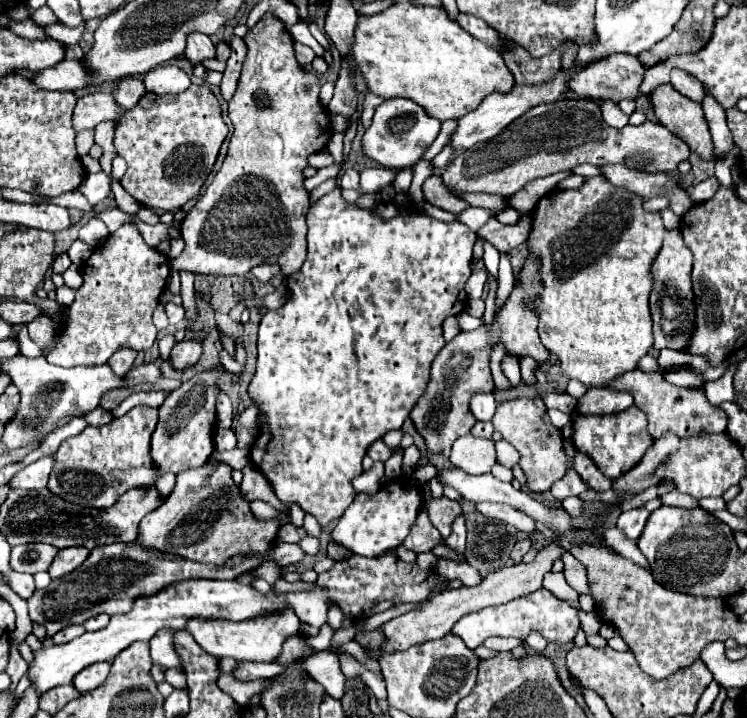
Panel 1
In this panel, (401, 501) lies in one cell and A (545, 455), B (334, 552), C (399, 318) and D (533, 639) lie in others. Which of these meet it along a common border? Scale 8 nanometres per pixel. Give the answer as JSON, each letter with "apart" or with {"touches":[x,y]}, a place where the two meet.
{"A":"apart","B":{"touches":[342,546]},"C":{"touches":[347,507]},"D":"apart"}

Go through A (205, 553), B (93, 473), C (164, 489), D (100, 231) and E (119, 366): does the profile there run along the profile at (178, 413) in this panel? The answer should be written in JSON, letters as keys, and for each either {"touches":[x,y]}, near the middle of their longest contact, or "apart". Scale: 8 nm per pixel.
{"A":{"touches":[189,468]},"B":{"touches":[149,444]},"C":{"touches":[169,472]},"D":"apart","E":"apart"}

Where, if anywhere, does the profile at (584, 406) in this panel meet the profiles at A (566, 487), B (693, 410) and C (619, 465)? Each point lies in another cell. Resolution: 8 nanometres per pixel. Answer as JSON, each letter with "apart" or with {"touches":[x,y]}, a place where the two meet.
{"A":"apart","B":{"touches":[623,390]},"C":{"touches":[602,414]}}

